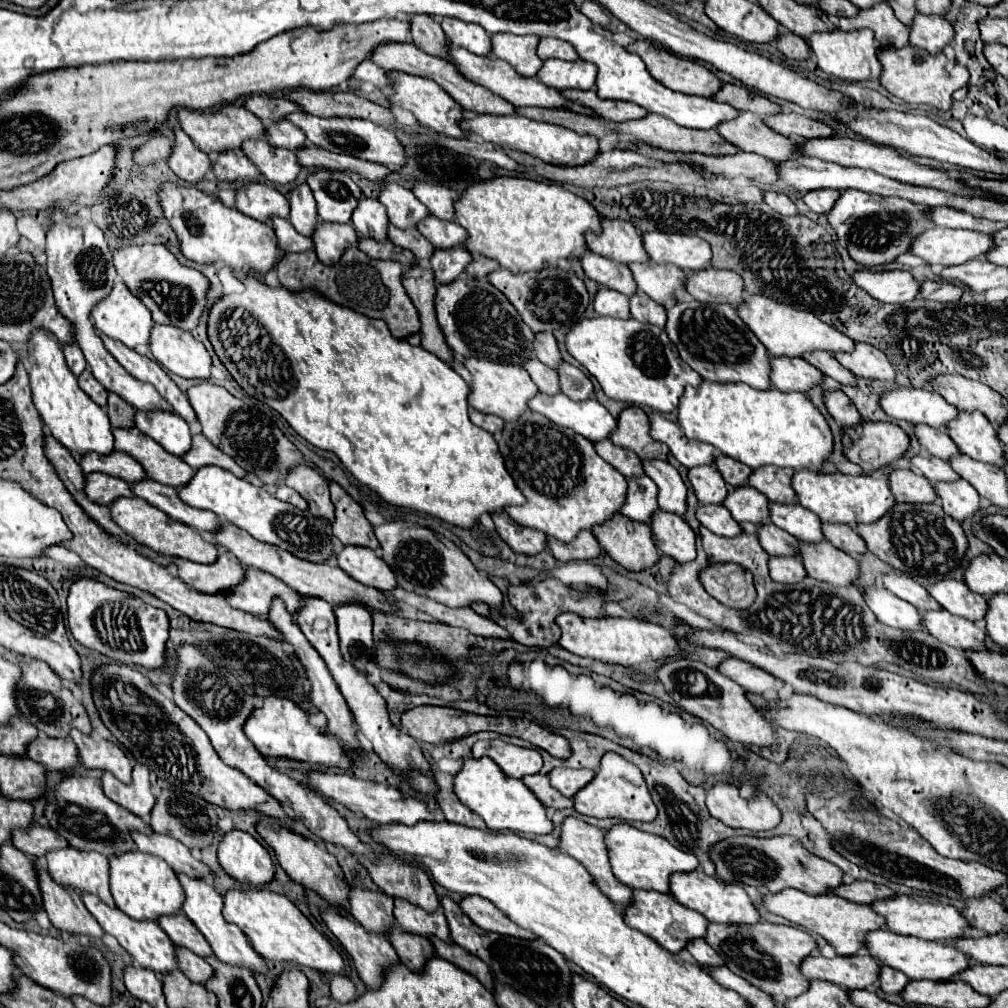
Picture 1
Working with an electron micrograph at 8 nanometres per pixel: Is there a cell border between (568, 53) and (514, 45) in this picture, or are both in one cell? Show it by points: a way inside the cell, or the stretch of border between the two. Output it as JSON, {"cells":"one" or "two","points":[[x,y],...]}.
{"cells":"two","points":[[540,38],[540,43],[537,47],[537,55],[544,62]]}

